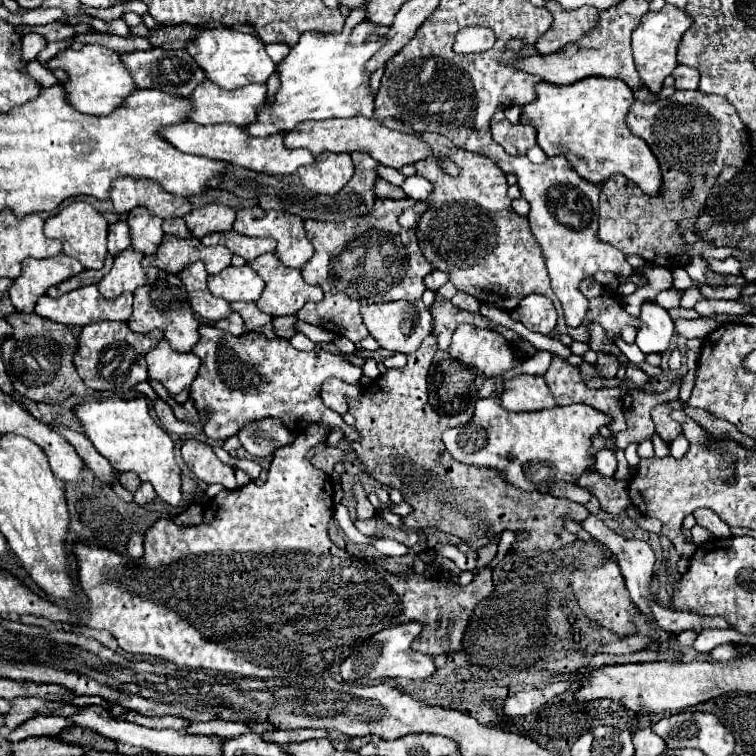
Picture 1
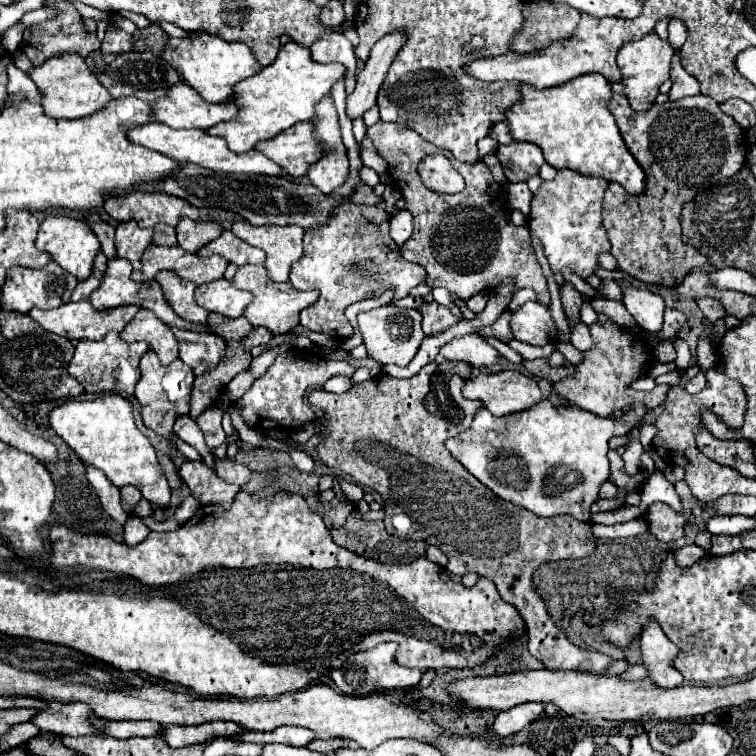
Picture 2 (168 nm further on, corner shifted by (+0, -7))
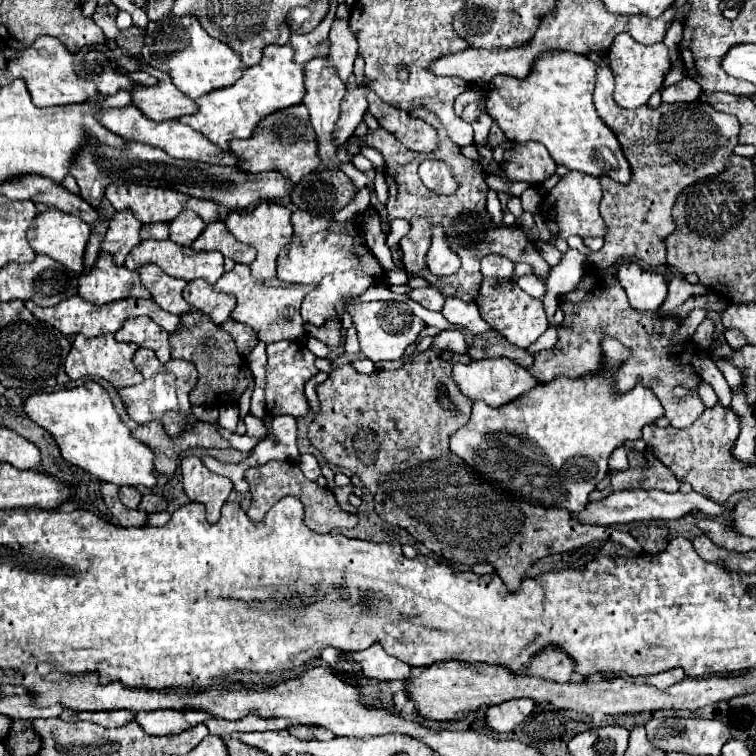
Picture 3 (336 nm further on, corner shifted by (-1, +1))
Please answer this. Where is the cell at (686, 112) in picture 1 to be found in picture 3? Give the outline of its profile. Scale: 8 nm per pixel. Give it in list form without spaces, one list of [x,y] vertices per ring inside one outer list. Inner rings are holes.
[[[605,62],[597,64],[593,104],[599,118],[617,136],[629,166],[633,166],[633,176],[627,184],[601,178],[601,218],[607,226],[605,246],[587,254],[587,258],[589,262],[593,260],[597,268],[609,268],[619,262],[621,256],[637,256],[649,266],[663,266],[665,236],[669,236],[675,226],[671,218],[675,198],[685,186],[699,178],[715,176],[725,168],[725,160],[737,146],[737,118],[717,112],[699,100],[693,104],[661,104],[655,110],[649,106],[637,110],[617,108],[613,102],[613,74]]]

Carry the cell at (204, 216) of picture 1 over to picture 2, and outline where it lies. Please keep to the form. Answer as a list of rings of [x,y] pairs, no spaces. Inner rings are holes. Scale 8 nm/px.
[[[184,218],[176,226],[176,234],[180,248],[184,248],[186,252],[198,252],[198,248],[206,246],[212,238],[218,238],[222,234],[222,226],[216,220],[194,222],[190,218]]]

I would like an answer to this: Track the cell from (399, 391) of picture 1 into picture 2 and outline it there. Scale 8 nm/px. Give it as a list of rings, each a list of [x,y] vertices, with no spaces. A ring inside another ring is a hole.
[[[430,362],[430,364],[426,364],[416,376],[412,376],[412,378],[408,378],[408,380],[400,380],[400,378],[392,378],[392,376],[388,376],[388,374],[380,374],[380,376],[374,376],[374,378],[362,382],[362,384],[354,384],[354,386],[350,388],[350,392],[346,392],[346,394],[332,394],[332,392],[326,392],[326,390],[312,390],[312,392],[310,392],[310,404],[316,406],[316,408],[322,408],[324,414],[328,416],[326,434],[324,434],[324,438],[322,438],[322,444],[318,446],[320,460],[322,460],[326,466],[332,466],[332,468],[338,468],[338,470],[350,474],[358,484],[368,486],[368,488],[374,488],[374,490],[384,498],[384,512],[386,512],[384,524],[386,524],[386,530],[388,530],[392,536],[410,538],[410,540],[424,540],[424,542],[428,542],[428,544],[434,544],[434,546],[442,548],[442,550],[448,554],[446,570],[448,570],[450,574],[464,576],[464,574],[468,574],[468,572],[476,572],[476,574],[480,574],[480,576],[490,578],[490,580],[496,584],[500,596],[502,596],[506,602],[510,602],[512,606],[518,608],[520,616],[522,616],[524,622],[526,622],[528,650],[530,650],[532,656],[536,656],[538,660],[542,660],[542,662],[546,664],[546,668],[550,668],[550,670],[594,670],[594,672],[602,672],[602,670],[606,670],[606,668],[614,662],[614,658],[612,658],[612,656],[606,656],[606,654],[602,654],[602,652],[582,650],[582,648],[574,646],[574,644],[564,636],[564,632],[560,632],[560,630],[554,626],[554,622],[552,622],[552,618],[548,616],[546,606],[544,606],[544,602],[540,600],[540,596],[536,596],[536,594],[532,592],[532,574],[534,574],[534,570],[536,570],[540,564],[554,562],[554,560],[566,560],[566,558],[584,558],[584,556],[588,556],[588,554],[594,552],[594,548],[596,548],[596,546],[594,546],[596,538],[592,536],[590,524],[580,522],[580,520],[572,518],[570,514],[542,518],[542,516],[536,516],[536,514],[532,514],[532,512],[528,512],[528,510],[524,510],[524,508],[520,508],[520,506],[514,506],[514,504],[510,504],[510,502],[504,502],[504,500],[496,498],[496,494],[494,494],[492,490],[488,490],[484,484],[480,484],[464,466],[460,466],[460,462],[454,460],[454,456],[452,456],[452,454],[446,450],[446,446],[444,446],[446,438],[464,432],[464,430],[472,424],[476,410],[478,410],[480,406],[484,406],[480,400],[468,400],[468,398],[462,396],[462,388],[464,388],[466,380],[470,378],[470,374],[472,374],[472,366],[470,366],[470,364],[464,364],[464,362],[444,362],[444,364],[440,364],[438,368],[436,368],[436,362]],[[450,378],[452,378],[451,389],[454,389],[454,394],[456,394],[456,402],[452,400],[450,390],[448,390]]]

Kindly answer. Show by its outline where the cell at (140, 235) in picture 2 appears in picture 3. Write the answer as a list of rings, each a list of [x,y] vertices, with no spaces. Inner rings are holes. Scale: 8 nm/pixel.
[[[129,210],[115,212],[109,220],[109,230],[101,242],[101,250],[111,254],[117,266],[123,266],[131,248],[135,248],[141,242],[141,238],[139,238],[141,226],[143,224],[137,222],[133,212],[129,212]]]

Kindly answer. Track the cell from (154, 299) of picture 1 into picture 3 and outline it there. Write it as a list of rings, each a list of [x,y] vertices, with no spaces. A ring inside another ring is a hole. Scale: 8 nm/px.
[[[149,316],[129,318],[121,326],[121,330],[115,332],[115,338],[119,342],[135,342],[141,348],[149,348],[157,354],[159,362],[171,360],[169,350],[169,332],[165,332],[159,324],[149,320]]]

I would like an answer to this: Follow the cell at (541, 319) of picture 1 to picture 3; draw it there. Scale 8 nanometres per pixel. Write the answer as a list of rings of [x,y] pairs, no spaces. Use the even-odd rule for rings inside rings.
[[[483,278],[479,294],[475,298],[475,304],[479,308],[481,318],[513,346],[527,348],[547,330],[549,320],[545,316],[541,300],[525,294],[515,282],[509,282],[509,280],[501,282],[499,278]]]

